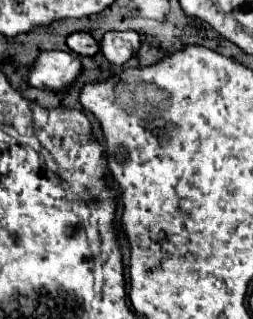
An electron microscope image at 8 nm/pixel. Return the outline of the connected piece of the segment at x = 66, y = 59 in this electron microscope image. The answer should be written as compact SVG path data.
M42 51L28 69L28 83L38 89L62 91L82 71L76 57L64 51Z

